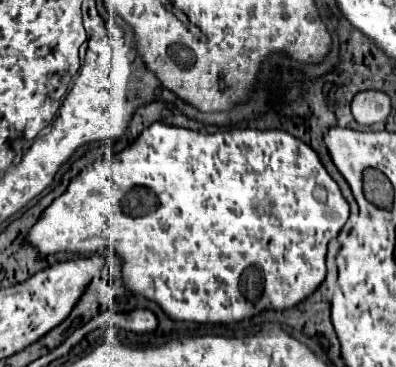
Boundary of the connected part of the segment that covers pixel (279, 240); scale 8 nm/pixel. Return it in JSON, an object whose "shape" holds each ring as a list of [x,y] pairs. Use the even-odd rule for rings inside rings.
{"shape":[[[154,122],[146,128],[132,146],[122,150],[112,158],[100,158],[98,162],[90,164],[80,176],[76,176],[68,190],[58,196],[42,214],[42,218],[32,226],[26,242],[38,248],[42,254],[56,254],[56,252],[72,252],[72,254],[96,254],[104,248],[114,248],[116,254],[122,258],[122,282],[132,294],[142,294],[148,300],[154,300],[162,306],[162,310],[174,320],[188,320],[188,322],[238,322],[250,318],[266,308],[286,310],[302,302],[310,296],[326,276],[326,246],[332,238],[338,236],[342,226],[348,220],[348,202],[342,198],[338,184],[330,178],[326,168],[322,166],[318,154],[298,138],[290,136],[282,130],[252,130],[252,128],[232,128],[216,134],[200,134],[186,128],[174,128],[162,122]],[[322,186],[328,192],[326,202],[318,202],[314,198],[314,188]]]}

